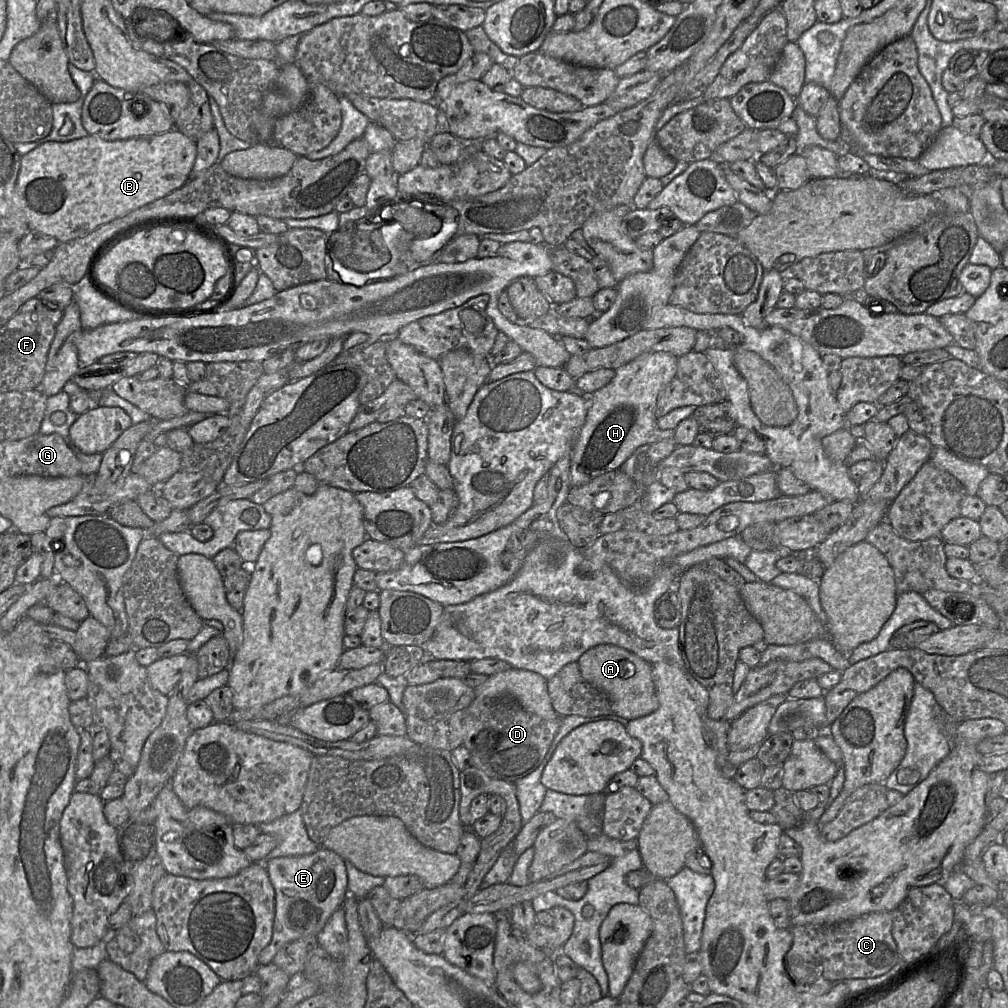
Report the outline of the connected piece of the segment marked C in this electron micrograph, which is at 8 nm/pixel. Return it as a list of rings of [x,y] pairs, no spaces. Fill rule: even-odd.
[[[871,912],[833,924],[791,926],[793,942],[785,955],[790,978],[796,984],[811,985],[824,978],[831,982],[865,979],[887,973],[900,960],[892,936],[891,912]]]

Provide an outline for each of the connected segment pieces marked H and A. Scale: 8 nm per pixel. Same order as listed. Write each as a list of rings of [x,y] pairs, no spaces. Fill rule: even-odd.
[[[668,352],[644,353],[615,370],[614,378],[589,398],[585,422],[570,455],[571,487],[584,485],[606,472],[619,469],[642,445],[674,438],[674,431],[661,430],[657,426],[655,408],[662,390],[672,381],[677,371],[678,357]]]
[[[600,644],[587,650],[578,660],[583,678],[606,694],[612,714],[628,719],[640,718],[657,710],[659,702],[652,679],[652,664],[616,645]]]

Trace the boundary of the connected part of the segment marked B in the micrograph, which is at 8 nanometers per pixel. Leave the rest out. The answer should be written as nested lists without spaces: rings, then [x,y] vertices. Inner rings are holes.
[[[174,128],[157,135],[140,136],[125,140],[111,141],[104,140],[99,136],[88,135],[68,142],[45,142],[22,156],[21,168],[17,181],[17,203],[23,211],[31,229],[53,236],[59,241],[59,243],[69,242],[76,238],[86,236],[99,226],[116,218],[125,216],[128,213],[181,188],[192,177],[192,168],[197,155],[196,141],[197,140],[189,138],[187,135]]]

